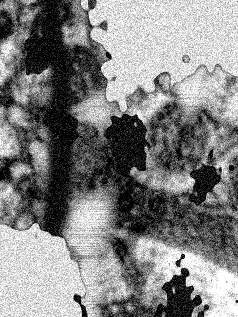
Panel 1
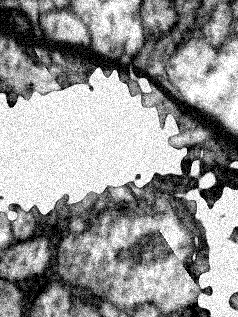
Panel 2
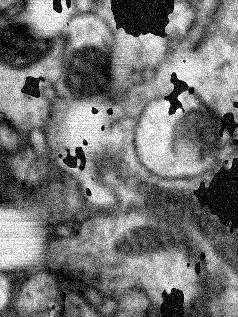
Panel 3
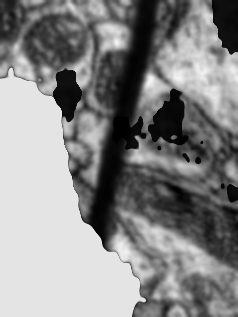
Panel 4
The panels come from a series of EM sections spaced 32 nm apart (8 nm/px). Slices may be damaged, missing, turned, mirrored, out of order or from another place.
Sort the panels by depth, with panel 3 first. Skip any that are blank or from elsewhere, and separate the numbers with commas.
3, 2, 4, 1

